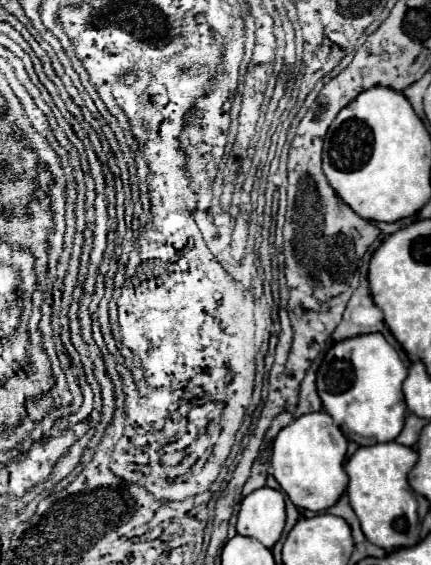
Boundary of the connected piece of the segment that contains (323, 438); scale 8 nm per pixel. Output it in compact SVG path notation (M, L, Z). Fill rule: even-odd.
M317 411L301 415L293 423L283 427L277 439L273 441L273 477L299 509L329 509L339 501L347 487L347 473L343 471L345 451L347 439L341 433L341 429L333 423L329 413Z

